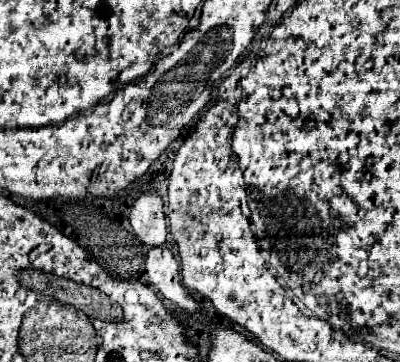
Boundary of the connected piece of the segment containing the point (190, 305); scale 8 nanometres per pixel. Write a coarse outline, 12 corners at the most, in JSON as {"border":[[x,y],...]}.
{"border":[[168,248],[146,254],[146,274],[158,294],[196,312],[200,306],[178,280]]}

